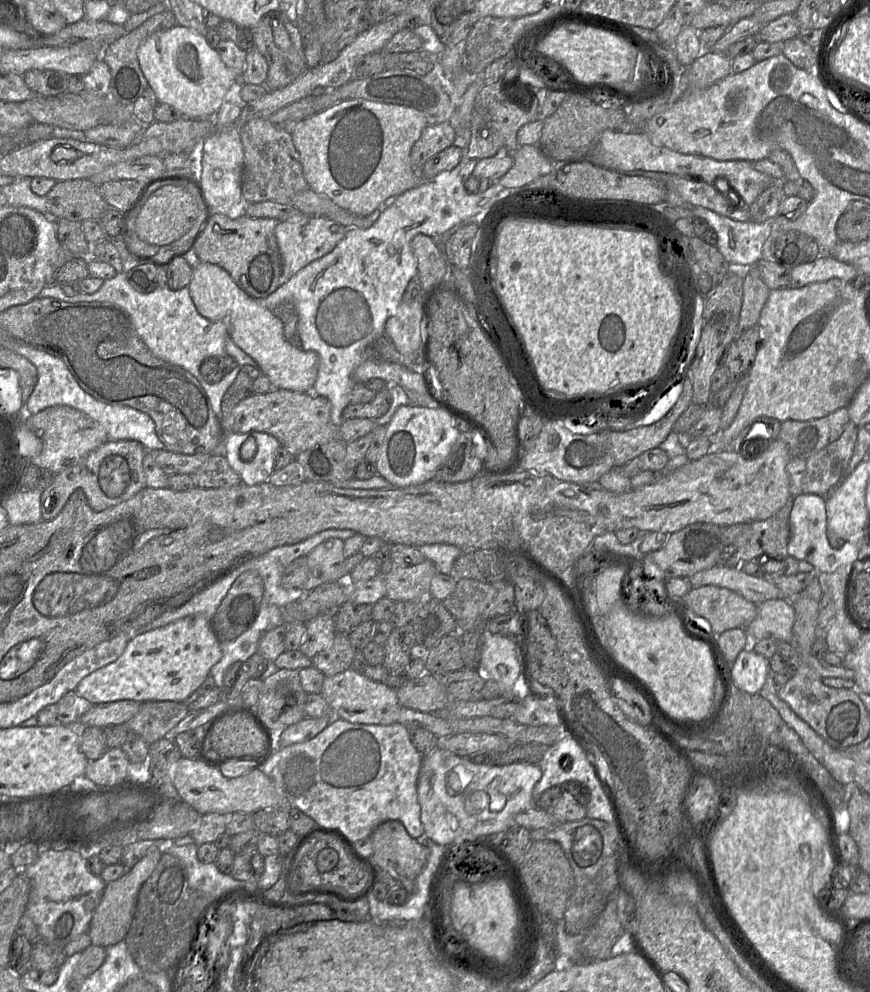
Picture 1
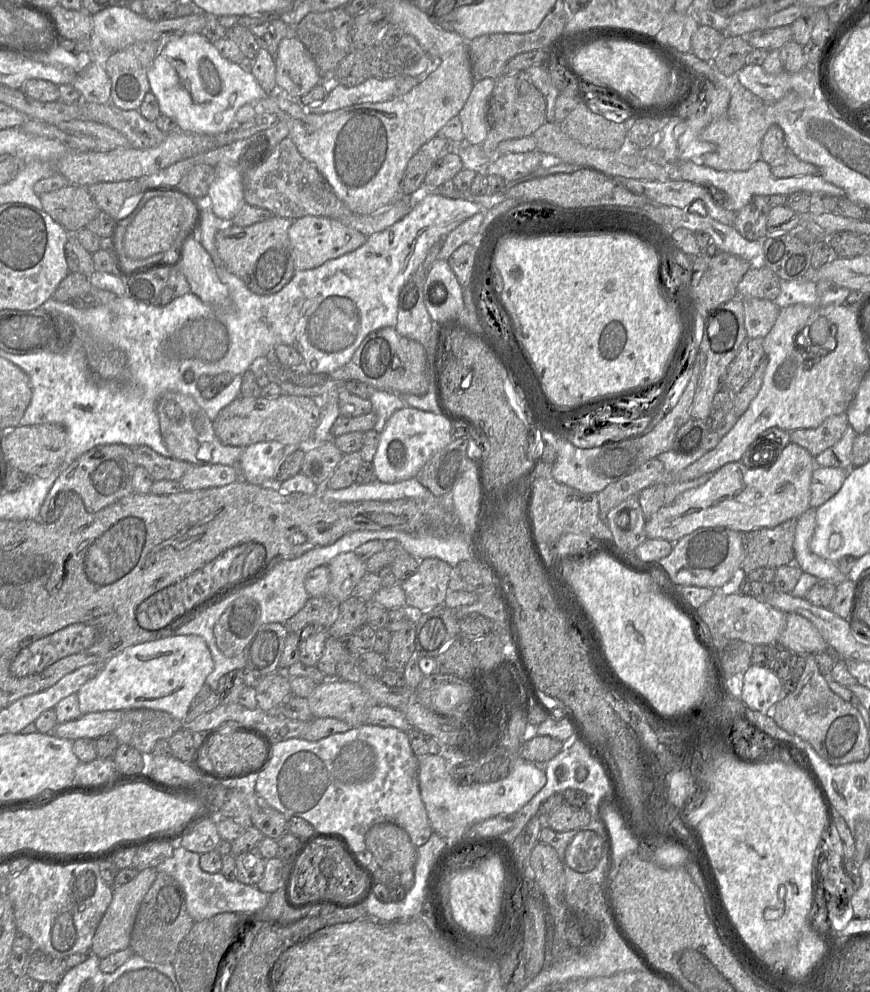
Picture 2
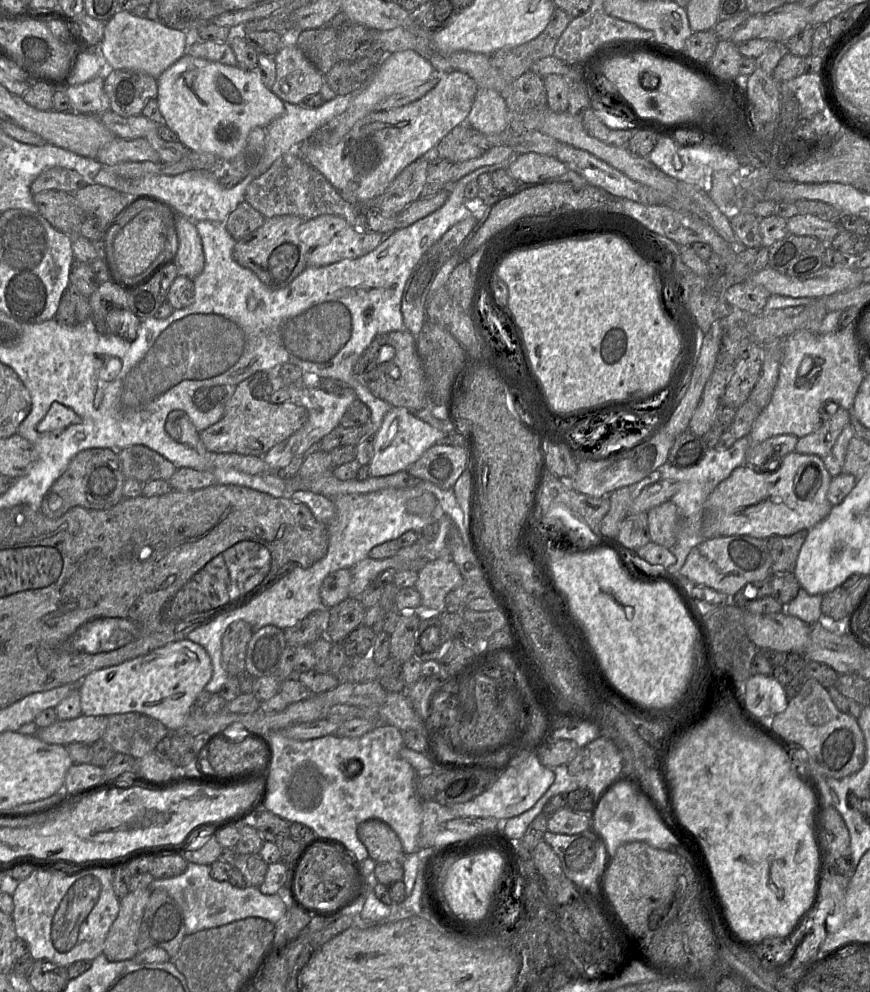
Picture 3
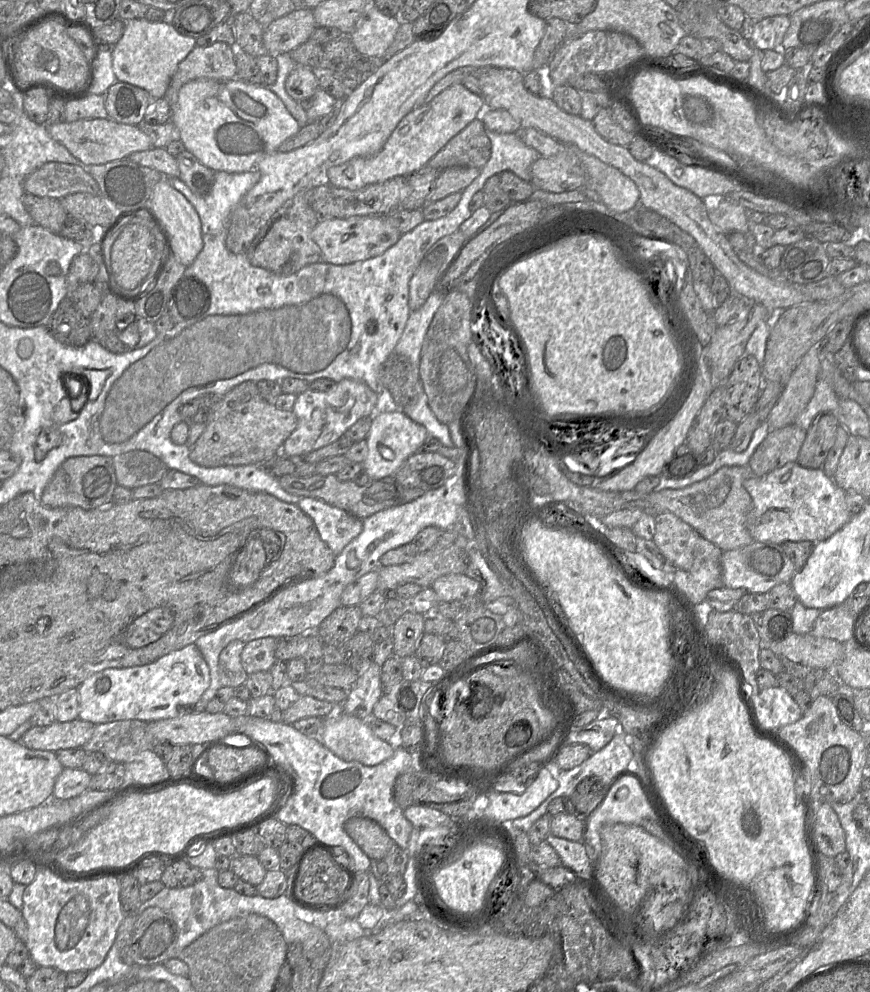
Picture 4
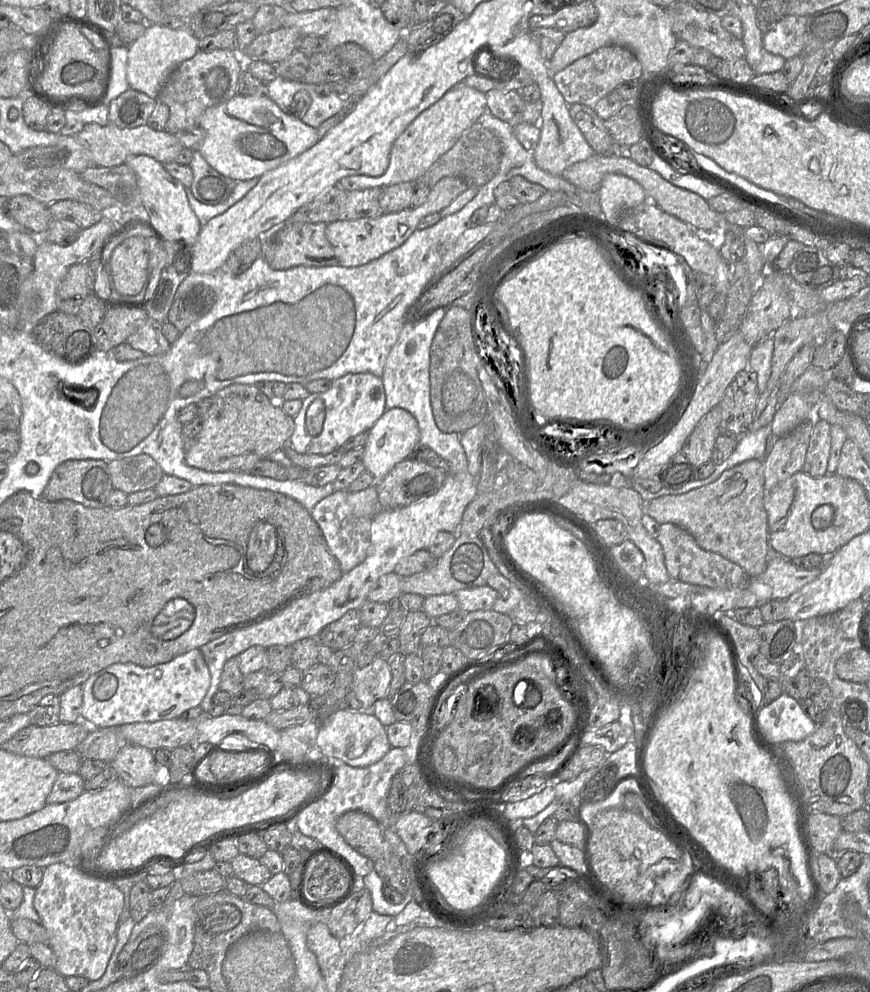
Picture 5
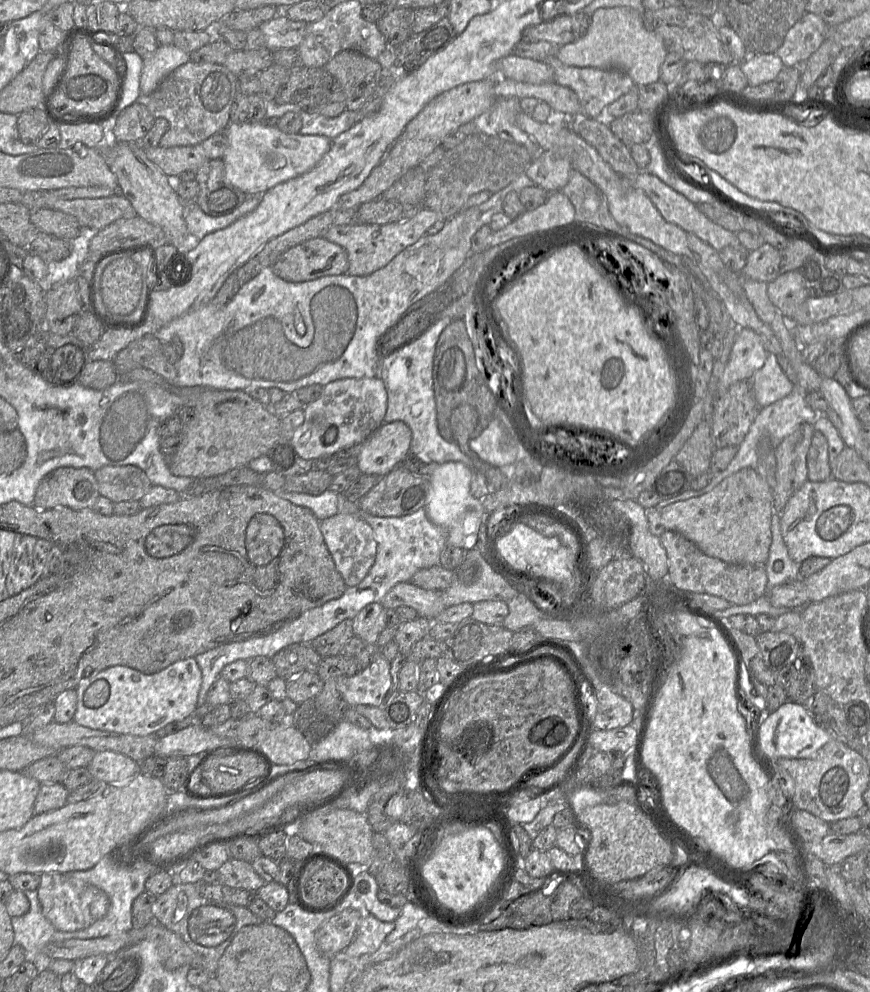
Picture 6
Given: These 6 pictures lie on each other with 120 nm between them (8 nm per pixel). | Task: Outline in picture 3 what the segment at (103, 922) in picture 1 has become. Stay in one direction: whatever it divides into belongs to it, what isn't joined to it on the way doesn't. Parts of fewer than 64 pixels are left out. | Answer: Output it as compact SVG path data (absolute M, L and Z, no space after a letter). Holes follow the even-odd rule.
M149 888L130 891L119 901L119 912L106 936L103 954L109 961L133 959L138 953L137 939Z

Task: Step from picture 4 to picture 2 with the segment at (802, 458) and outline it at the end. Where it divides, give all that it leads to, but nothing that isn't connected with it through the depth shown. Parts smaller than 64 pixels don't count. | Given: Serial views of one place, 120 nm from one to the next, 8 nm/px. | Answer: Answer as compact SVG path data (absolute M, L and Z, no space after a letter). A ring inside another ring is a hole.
M846 413L831 415L818 427L789 432L790 441L806 449L813 457L835 445L848 426Z

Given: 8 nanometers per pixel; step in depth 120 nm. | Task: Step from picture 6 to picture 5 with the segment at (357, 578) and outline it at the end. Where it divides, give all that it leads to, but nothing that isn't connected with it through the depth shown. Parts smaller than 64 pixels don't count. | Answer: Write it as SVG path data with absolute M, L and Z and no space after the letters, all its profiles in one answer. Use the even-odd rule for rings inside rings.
M375 485L358 492L335 490L319 501L310 514L327 543L331 553L338 560L343 573L352 570L368 555L371 538L371 524L383 509L379 502Z

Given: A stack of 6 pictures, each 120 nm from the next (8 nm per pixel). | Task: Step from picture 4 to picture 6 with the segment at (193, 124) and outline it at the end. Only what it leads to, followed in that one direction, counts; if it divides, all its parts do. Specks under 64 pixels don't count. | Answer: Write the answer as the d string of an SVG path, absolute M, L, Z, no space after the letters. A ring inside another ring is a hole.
M265 122L230 123L226 128L227 148L222 157L226 181L246 194L263 194L274 186L310 171L329 150L332 140L321 135L286 134Z

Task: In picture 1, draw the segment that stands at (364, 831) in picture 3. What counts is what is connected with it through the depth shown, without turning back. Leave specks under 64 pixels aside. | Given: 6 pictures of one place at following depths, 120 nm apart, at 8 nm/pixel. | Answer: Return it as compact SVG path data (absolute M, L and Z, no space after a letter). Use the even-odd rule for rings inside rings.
M388 820L370 835L374 863L396 878L415 880L429 858L429 850L412 838L400 821Z

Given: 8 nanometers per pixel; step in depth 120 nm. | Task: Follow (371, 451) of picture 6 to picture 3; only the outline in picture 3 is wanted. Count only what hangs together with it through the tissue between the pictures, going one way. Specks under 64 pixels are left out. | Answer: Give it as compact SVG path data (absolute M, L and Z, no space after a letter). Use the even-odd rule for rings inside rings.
M392 407L375 433L374 455L369 468L372 477L387 476L407 469L444 436L444 432L417 417L404 407Z

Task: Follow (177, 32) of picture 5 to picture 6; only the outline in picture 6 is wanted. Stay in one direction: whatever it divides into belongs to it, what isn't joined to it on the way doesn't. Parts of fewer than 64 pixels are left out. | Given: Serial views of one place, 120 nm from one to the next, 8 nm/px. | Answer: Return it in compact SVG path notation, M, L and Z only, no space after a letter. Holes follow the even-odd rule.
M175 44L160 45L148 58L144 59L140 76L140 96L137 102L144 103L160 83L176 68L190 61L190 54Z

